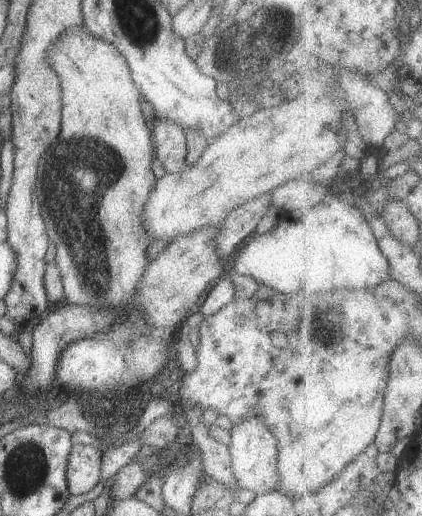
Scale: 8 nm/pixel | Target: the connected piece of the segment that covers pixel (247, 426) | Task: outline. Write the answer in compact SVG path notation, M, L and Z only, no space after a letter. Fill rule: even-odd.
M251 416L246 421L242 420L231 431L232 439L229 444L229 452L232 462L232 473L236 477L236 483L241 490L250 489L254 493L268 493L276 489L278 477L274 475L274 467L276 467L276 438L270 429L266 427L266 423L262 423L262 419L258 416Z

